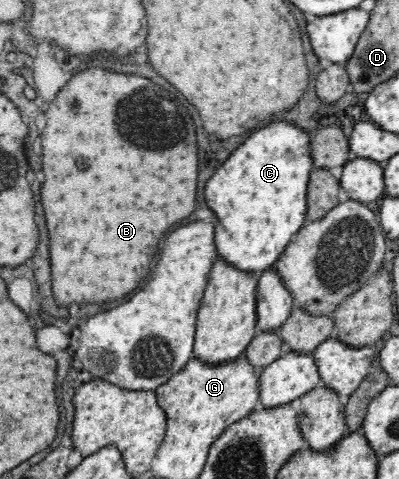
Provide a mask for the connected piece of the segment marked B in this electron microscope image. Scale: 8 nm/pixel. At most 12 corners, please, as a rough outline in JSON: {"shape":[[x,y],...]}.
{"shape":[[135,74],[49,104],[57,306],[139,288],[195,212],[189,112]]}

